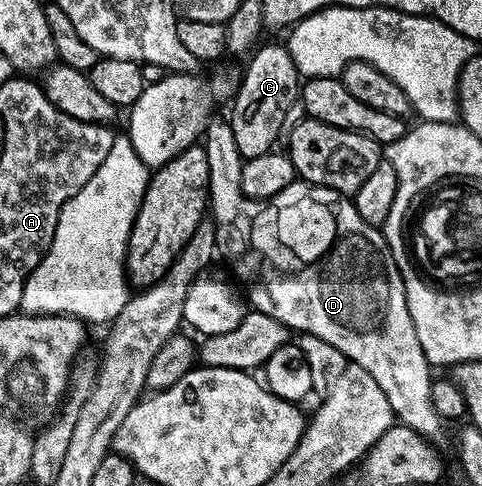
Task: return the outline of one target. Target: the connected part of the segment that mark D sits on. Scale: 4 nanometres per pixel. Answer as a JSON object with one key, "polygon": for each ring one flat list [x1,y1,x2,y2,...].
{"polygon":[[230,133,211,135,209,134,203,140,202,146,206,153,206,161,210,161,208,202,210,204,210,218,216,224,216,246,222,259,224,255,225,261,232,266,233,273,244,282,244,287,248,290,248,293,246,292,247,302,255,310,274,317,280,324,293,332,313,335,322,341,326,341,326,345,334,345,334,349,341,351,349,363,358,364,362,369,366,369,366,373,370,373,370,377,374,377,374,381,378,381,382,393,386,393,386,401,390,401,390,409,393,416,403,426,414,429,419,435,425,437,433,437,432,435,438,434,440,426,442,426,442,420,430,401,430,385,434,375,434,372,432,372,433,368,429,364,426,353,422,353,422,345,418,345,418,333,414,333,414,321,410,317,410,309,406,305,404,278,394,261,391,249,388,248,388,242,383,230,366,225,366,221,362,221,362,217,358,217,356,204,349,196,339,195,334,189,315,187,313,183,297,181,286,185,286,189,282,189,282,193,274,193,274,197,269,199,249,199,247,193,242,189,244,159,241,156,238,145,234,141,234,137]]}

